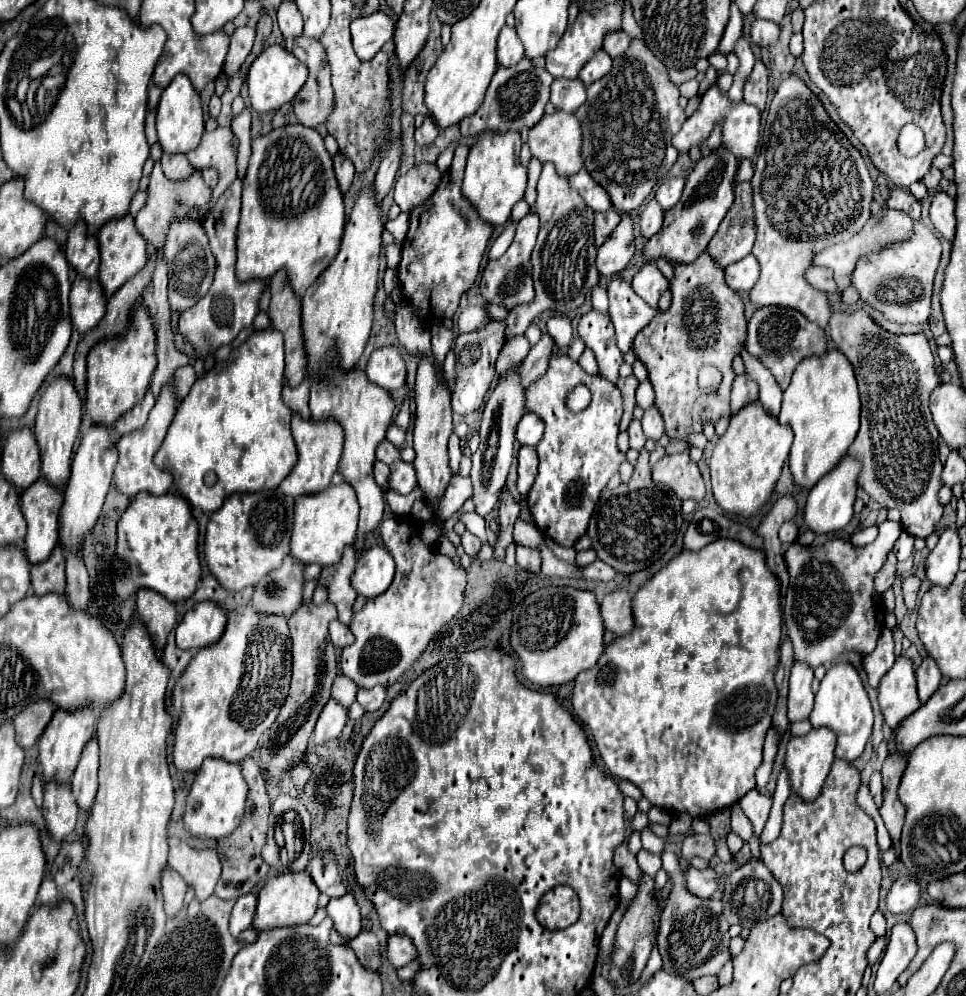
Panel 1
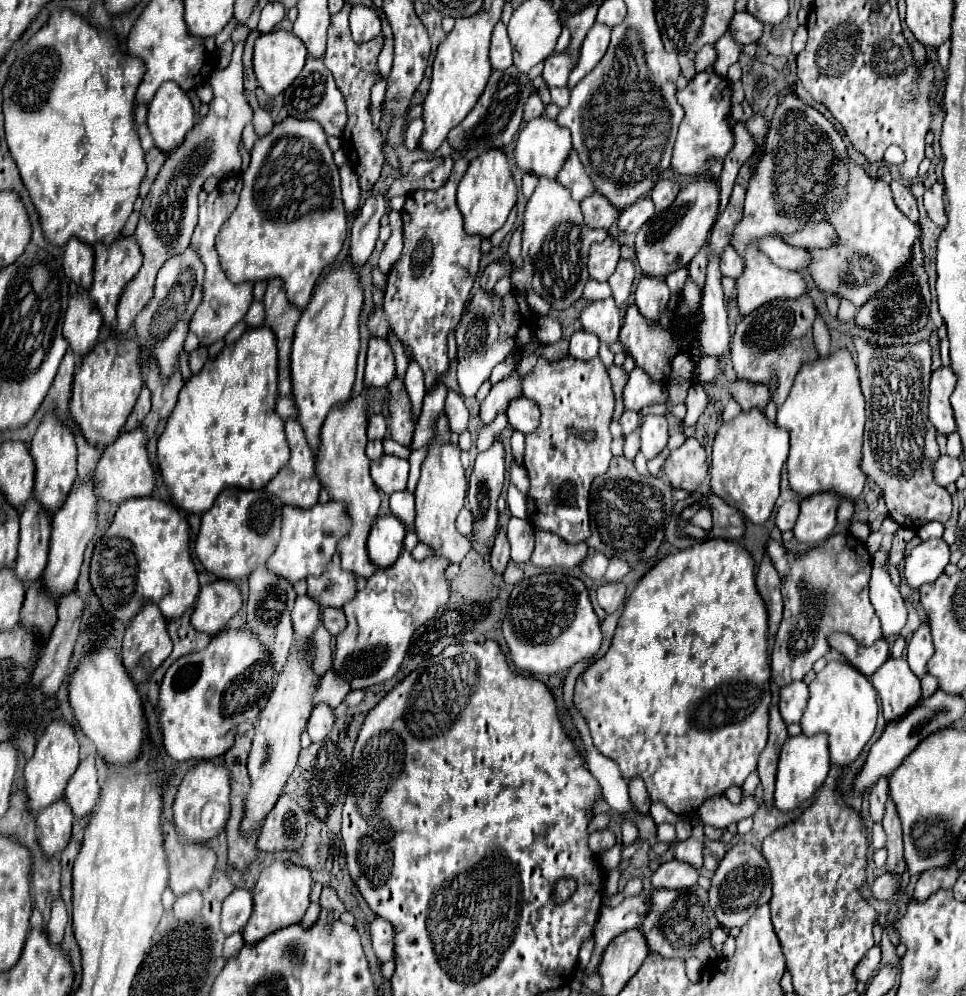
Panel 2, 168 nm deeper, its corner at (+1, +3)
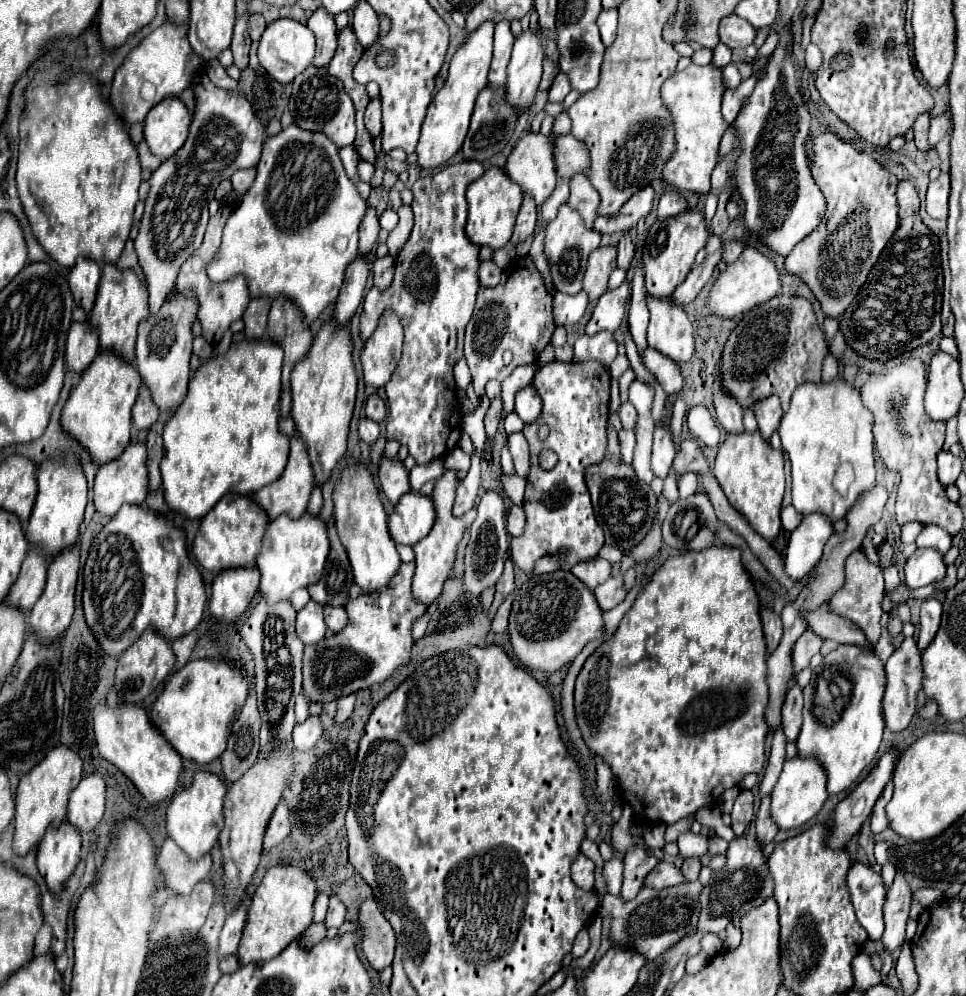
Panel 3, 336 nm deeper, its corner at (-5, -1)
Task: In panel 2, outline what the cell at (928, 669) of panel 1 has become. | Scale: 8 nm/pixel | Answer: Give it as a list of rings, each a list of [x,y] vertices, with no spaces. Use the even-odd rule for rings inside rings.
[[[922,623],[922,625],[914,631],[914,635],[912,635],[912,639],[910,639],[908,647],[906,647],[908,665],[910,665],[910,669],[912,669],[918,677],[924,677],[924,675],[926,675],[926,663],[928,663],[928,659],[932,657],[932,653],[934,653],[934,647],[932,647],[930,625],[928,625],[928,623]]]

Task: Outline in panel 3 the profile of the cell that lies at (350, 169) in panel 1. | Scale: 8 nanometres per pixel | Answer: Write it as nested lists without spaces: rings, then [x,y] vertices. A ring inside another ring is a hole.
[[[374,207],[366,209],[366,215],[360,223],[360,243],[358,243],[358,255],[368,255],[376,241],[378,241],[378,233],[380,233],[380,223],[378,223],[378,215]]]

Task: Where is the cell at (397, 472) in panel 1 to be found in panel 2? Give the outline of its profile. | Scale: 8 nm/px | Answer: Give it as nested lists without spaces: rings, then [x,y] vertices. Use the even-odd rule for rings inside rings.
[[[384,455],[380,461],[372,461],[370,465],[372,479],[376,487],[388,495],[406,489],[410,463],[408,459],[396,457],[396,455]]]

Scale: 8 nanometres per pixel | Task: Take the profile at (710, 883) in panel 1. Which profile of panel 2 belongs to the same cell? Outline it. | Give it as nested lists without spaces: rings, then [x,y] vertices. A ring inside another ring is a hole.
[[[666,861],[662,863],[654,873],[652,873],[652,885],[658,889],[658,887],[666,887],[666,889],[688,889],[688,887],[694,887],[696,881],[698,881],[700,873],[698,869],[694,869],[692,865],[688,863],[682,863],[682,861]]]

